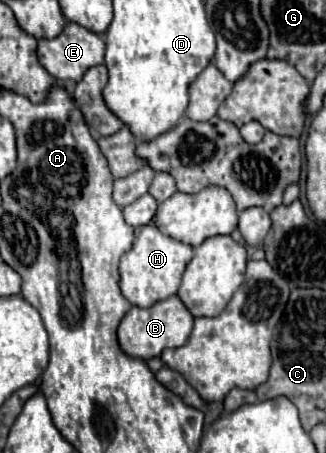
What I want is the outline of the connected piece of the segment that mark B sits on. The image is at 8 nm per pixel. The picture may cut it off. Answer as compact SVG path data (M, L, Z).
M177 295L157 301L155 305L145 309L133 305L119 325L119 331L117 331L119 345L127 355L147 361L151 357L159 357L161 351L167 347L181 347L191 335L193 321L195 317L189 313L189 309L183 305L183 301Z

